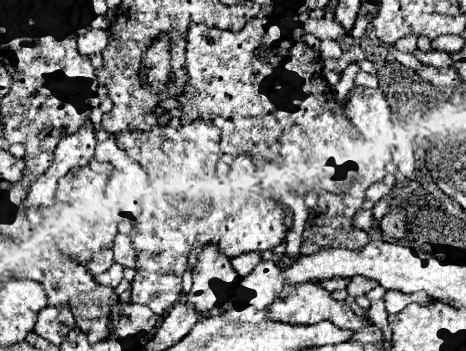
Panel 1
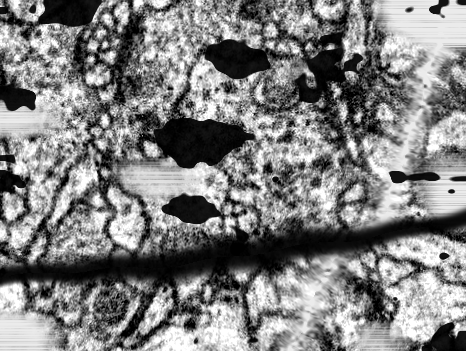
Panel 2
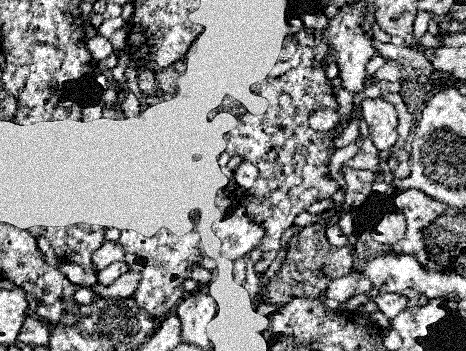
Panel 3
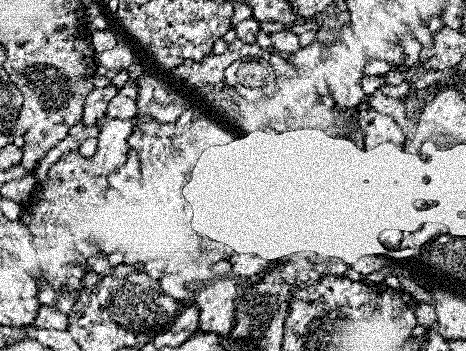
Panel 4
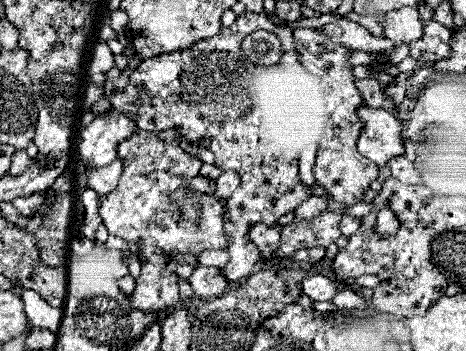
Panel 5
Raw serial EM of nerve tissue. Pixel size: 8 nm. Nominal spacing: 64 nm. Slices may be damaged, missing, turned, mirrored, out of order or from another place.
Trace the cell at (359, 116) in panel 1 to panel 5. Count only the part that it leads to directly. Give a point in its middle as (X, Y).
(382, 139)

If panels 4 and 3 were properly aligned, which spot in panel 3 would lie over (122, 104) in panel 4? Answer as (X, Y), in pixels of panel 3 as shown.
(118, 114)

